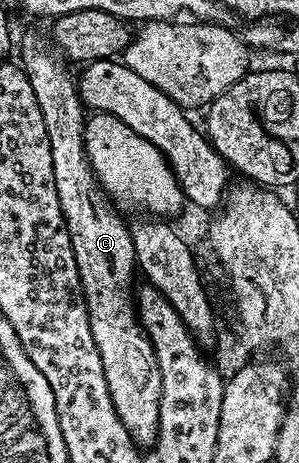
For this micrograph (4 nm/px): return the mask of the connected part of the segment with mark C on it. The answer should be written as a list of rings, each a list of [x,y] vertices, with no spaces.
[[[44,38],[24,40],[21,65],[29,76],[29,84],[33,84],[37,104],[41,104],[41,116],[45,116],[45,132],[49,132],[49,148],[53,152],[53,178],[77,262],[90,331],[98,345],[106,384],[118,418],[125,424],[136,445],[151,446],[159,434],[163,385],[155,349],[138,321],[133,299],[133,278],[135,274],[137,276],[138,262],[130,225],[118,214],[120,211],[116,203],[99,183],[91,161],[87,159],[85,130],[88,115],[83,101],[79,99],[76,79],[73,74],[71,78],[67,71],[68,63]]]

